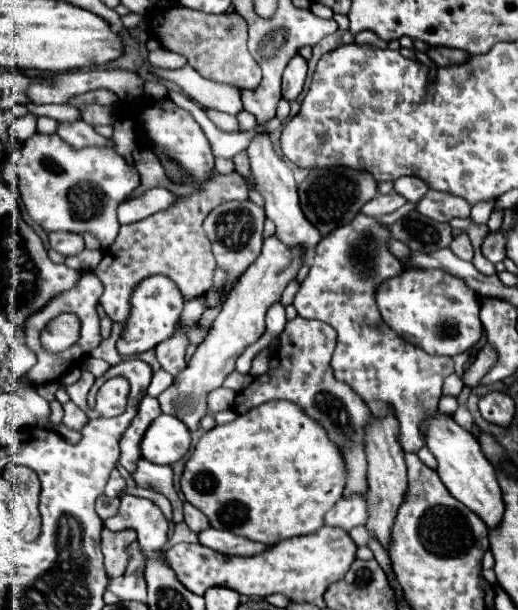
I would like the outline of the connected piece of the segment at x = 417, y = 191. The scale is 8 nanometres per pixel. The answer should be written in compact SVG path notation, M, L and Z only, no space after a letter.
M398 178L394 182L394 190L408 202L420 202L420 198L424 198L424 194L428 192L428 184L420 182L418 178Z

